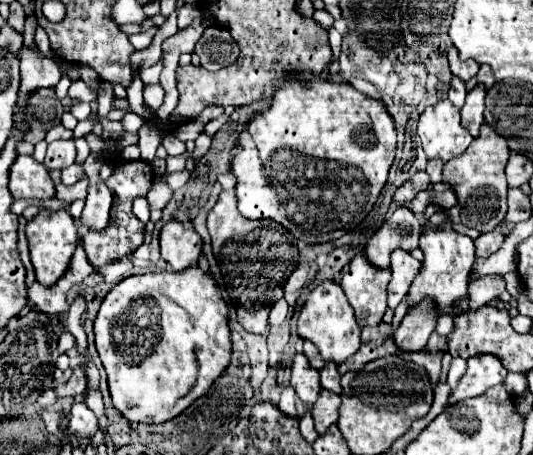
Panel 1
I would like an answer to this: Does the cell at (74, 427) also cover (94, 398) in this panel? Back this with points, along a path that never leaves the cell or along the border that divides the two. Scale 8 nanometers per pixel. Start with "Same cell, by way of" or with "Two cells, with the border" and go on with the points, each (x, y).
Two cells, with the border (83, 401), (85, 402), (85, 405), (87, 405), (87, 407), (89, 407), (89, 409), (91, 409), (94, 412), (96, 418), (98, 419), (99, 431)

